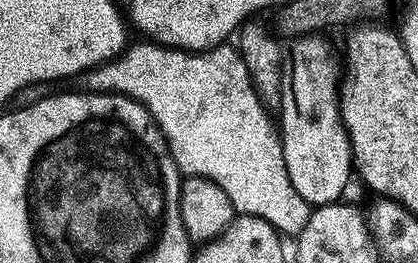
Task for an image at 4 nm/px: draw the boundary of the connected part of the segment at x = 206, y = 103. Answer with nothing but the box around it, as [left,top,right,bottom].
[86,49,312,235]

